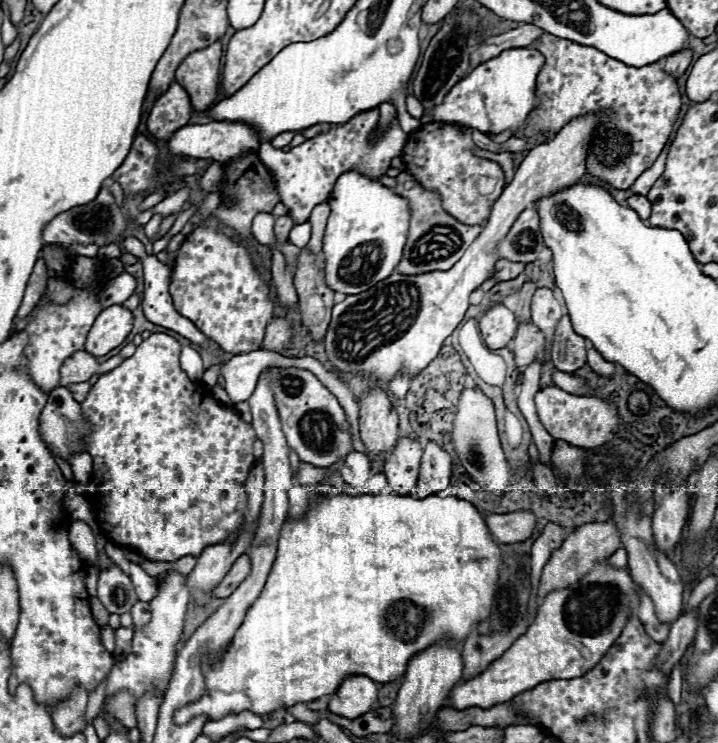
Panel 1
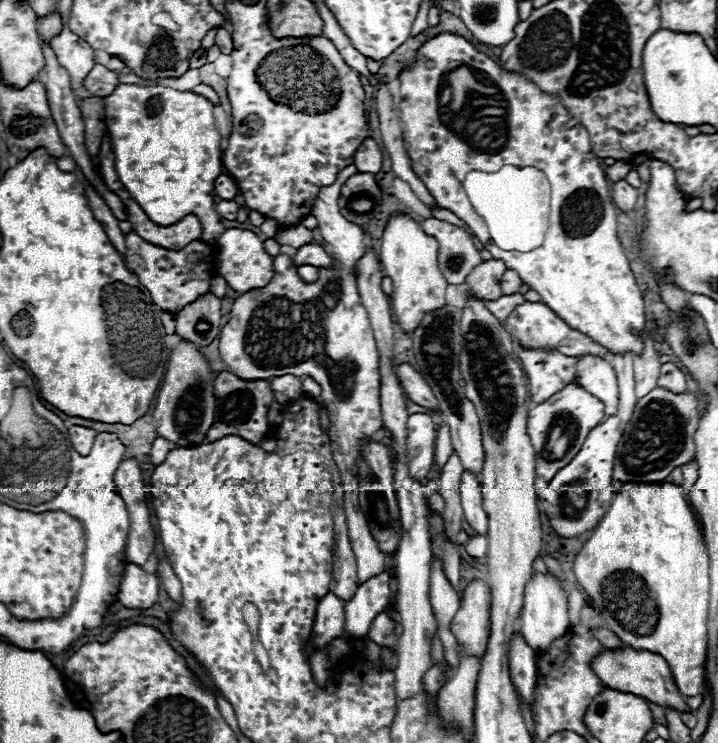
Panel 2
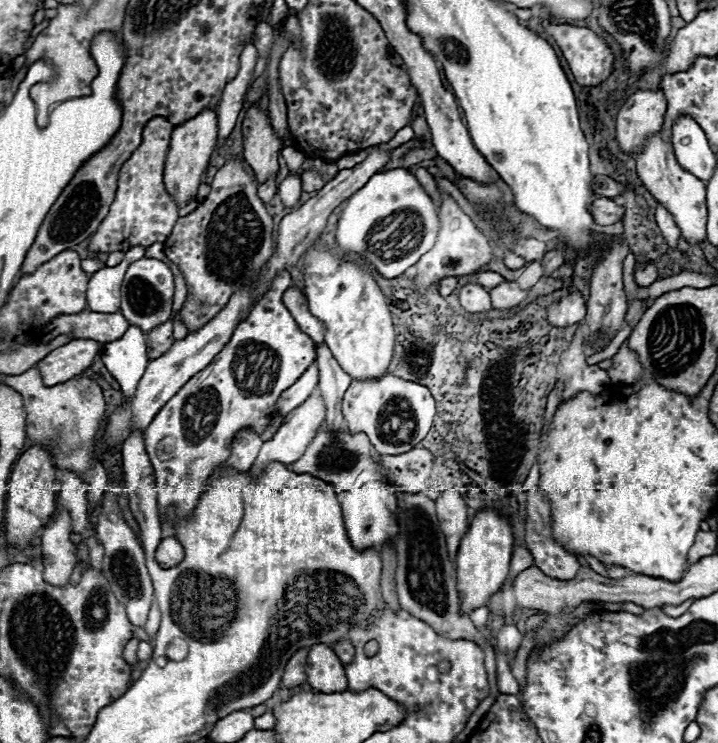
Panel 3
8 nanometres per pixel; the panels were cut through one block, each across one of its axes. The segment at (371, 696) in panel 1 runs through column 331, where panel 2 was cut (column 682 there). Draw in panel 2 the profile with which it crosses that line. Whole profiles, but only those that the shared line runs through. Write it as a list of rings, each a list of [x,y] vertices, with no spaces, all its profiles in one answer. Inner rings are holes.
[[[620,648],[620,650],[606,650],[602,654],[598,654],[594,660],[592,660],[592,670],[594,674],[600,678],[600,682],[604,682],[608,688],[612,690],[618,690],[618,692],[630,692],[630,694],[636,694],[636,696],[642,696],[654,704],[660,704],[660,706],[672,706],[680,712],[688,710],[684,698],[680,696],[674,680],[672,680],[672,674],[670,674],[670,668],[666,664],[666,660],[658,654],[652,654],[648,650],[634,650],[634,648]]]

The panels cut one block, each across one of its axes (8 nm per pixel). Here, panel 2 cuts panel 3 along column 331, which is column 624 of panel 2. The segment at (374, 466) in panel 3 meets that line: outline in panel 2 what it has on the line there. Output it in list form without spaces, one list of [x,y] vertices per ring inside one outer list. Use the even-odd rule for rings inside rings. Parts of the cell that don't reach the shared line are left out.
[[[656,386],[634,406],[632,418],[620,438],[616,462],[612,468],[612,488],[640,486],[662,482],[674,468],[694,460],[694,434],[698,430],[700,410],[698,398],[692,392],[674,394]]]

